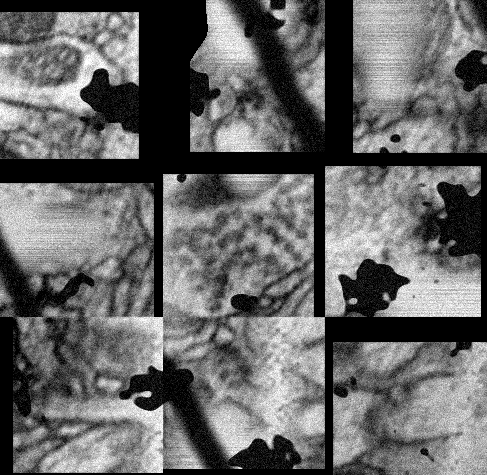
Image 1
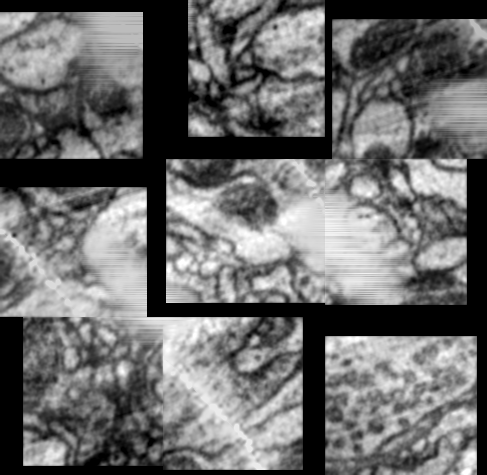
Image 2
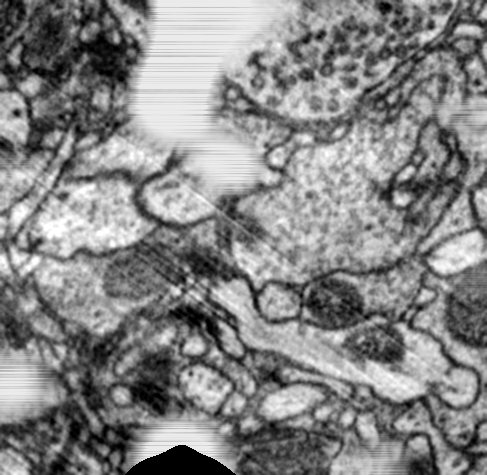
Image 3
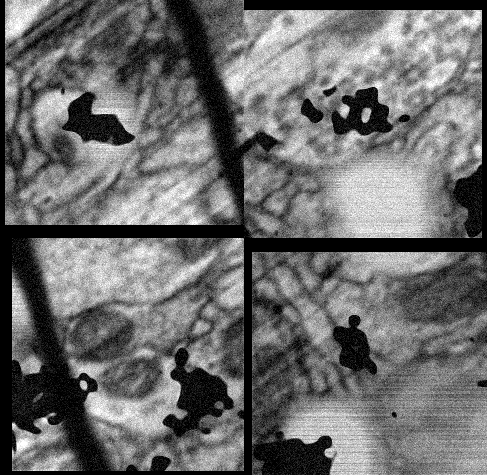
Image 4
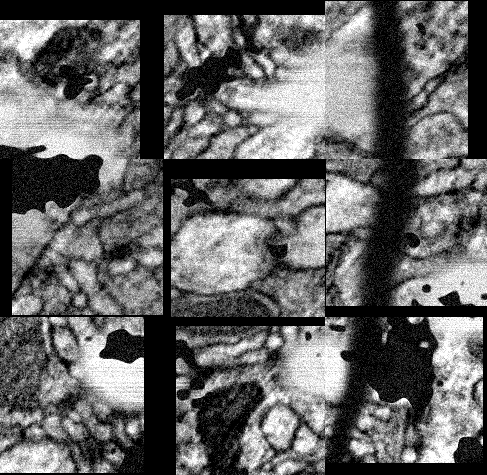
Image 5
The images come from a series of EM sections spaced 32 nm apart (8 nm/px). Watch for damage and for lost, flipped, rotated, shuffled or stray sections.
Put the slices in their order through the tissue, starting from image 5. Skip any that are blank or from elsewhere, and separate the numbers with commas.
5, 1, 4, 3, 2

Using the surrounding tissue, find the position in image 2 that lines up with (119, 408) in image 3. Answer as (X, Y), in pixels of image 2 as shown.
(162, 402)

